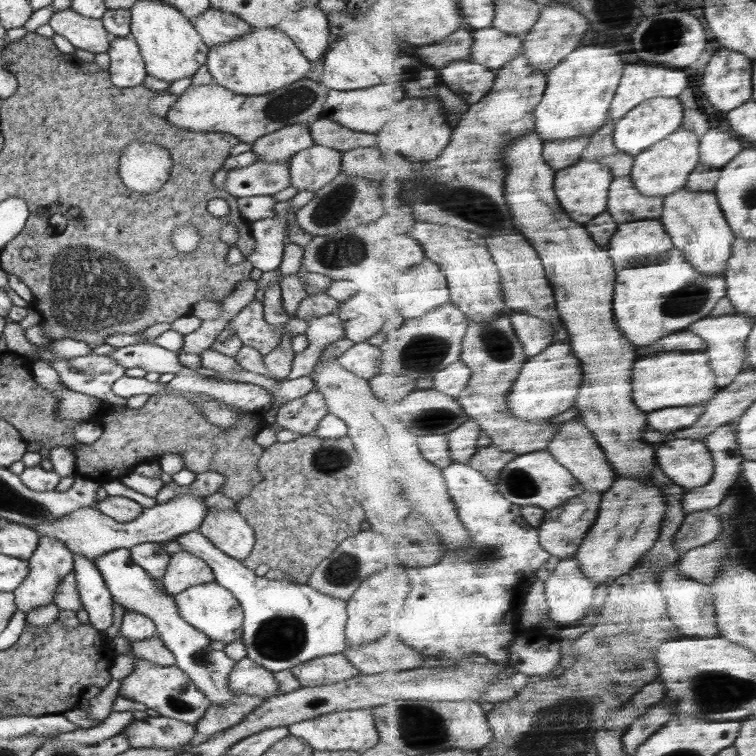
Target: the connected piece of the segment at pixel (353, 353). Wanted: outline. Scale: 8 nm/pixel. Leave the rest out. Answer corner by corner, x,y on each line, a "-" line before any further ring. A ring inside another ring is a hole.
362,341
339,355
337,361
342,368
353,372
357,377
370,380
380,373
381,350

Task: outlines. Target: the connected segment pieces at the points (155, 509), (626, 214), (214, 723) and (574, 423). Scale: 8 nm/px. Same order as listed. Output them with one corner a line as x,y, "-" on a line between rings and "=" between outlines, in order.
184,493
175,496
164,504
156,504
152,508
143,508
140,516
130,522
118,522
102,514
94,506
73,510
66,516
61,516
52,522
43,522
28,526
34,529
40,537
58,539
70,549
72,556
80,553
91,561
95,561
105,552
116,549
131,549
136,544
174,541
177,536
199,530
207,513
204,498
194,493
=
630,175
615,178
611,187
609,211
621,225
646,219
662,220
665,203
665,196
648,196
640,192
=
235,695
235,698
224,707
211,704
206,709
204,717
195,725
195,733
210,736
220,731
224,732
242,722
253,708
261,705
264,701
264,698
258,696
=
580,415
575,416
572,420
566,421
559,428
559,434
547,448
564,466
575,473
575,477
592,492
606,492
615,486
618,474
613,464
607,457
607,452
603,445
599,443
594,430
582,420

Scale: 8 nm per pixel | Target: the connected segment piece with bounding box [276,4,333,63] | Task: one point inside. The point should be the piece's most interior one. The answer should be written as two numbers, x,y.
308,28

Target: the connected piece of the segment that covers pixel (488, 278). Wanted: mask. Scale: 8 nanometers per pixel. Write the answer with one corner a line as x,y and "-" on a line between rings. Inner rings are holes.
417,221
409,234
421,242
427,257
447,272
451,284
450,302
460,305
471,321
492,322
508,311
503,276
490,252
487,237
458,225
436,224
434,221

